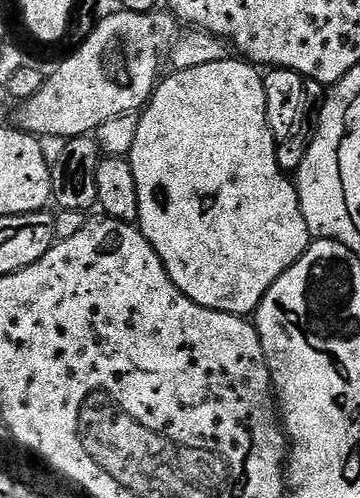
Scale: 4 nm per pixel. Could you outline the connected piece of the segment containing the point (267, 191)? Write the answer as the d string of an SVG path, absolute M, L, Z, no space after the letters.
M227 60L216 64L200 64L200 68L188 68L187 70L174 70L171 78L163 77L159 81L154 95L146 103L141 111L142 119L138 127L132 130L134 143L128 155L128 161L132 168L132 176L136 176L136 196L140 200L138 209L138 221L136 223L142 235L152 244L156 256L164 264L168 276L184 292L184 296L191 298L196 304L200 304L209 310L219 310L225 314L250 316L258 309L263 296L304 256L304 252L310 247L312 235L308 224L304 220L304 212L300 208L298 199L298 187L290 182L287 175L278 163L278 143L275 142L272 132L268 128L268 116L266 115L266 101L264 100L263 75L251 63L245 60Z

